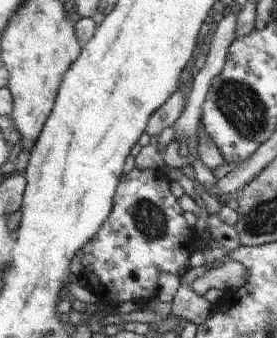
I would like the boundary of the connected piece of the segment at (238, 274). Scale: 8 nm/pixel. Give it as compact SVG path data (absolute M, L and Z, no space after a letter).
M228 258L220 267L213 268L192 282L193 291L204 296L209 289L216 287L223 292L242 288L247 283L247 271L241 262Z

